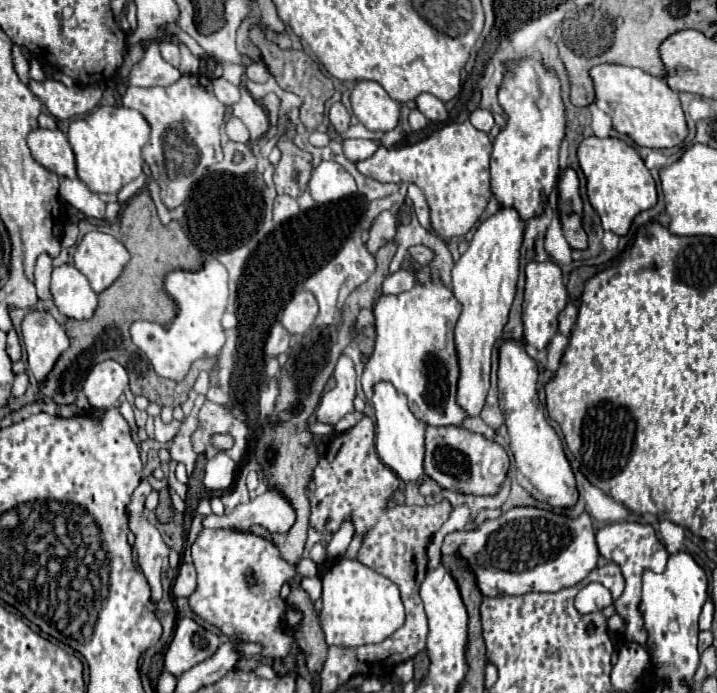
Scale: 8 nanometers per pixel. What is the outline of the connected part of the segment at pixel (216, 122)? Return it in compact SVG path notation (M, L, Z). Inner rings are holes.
M182 76L168 88L130 86L122 98L122 106L138 110L150 122L152 134L142 148L142 156L152 170L152 178L162 184L164 204L176 208L188 198L190 188L204 176L206 168L216 162L216 148L220 144L218 130L224 124L226 106L214 96L210 78L206 78L204 86L198 76Z

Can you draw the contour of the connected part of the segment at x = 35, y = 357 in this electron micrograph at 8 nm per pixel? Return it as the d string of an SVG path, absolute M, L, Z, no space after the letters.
M30 312L22 322L28 367L38 382L44 382L58 356L68 348L64 328L48 312Z

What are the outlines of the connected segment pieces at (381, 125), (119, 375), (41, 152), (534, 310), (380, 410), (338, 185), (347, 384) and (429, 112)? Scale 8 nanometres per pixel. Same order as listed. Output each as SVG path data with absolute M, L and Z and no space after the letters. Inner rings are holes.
M362 80L350 94L354 116L372 132L390 132L398 126L400 106L378 82Z
M106 360L92 368L84 382L82 392L92 408L108 410L118 402L126 386L128 386L126 370L118 362Z
M34 128L28 134L28 148L32 156L50 172L66 178L76 178L74 152L60 128Z
M530 262L526 266L526 292L524 292L524 340L526 344L534 346L536 350L544 350L550 338L558 332L558 314L566 308L568 292L562 278L562 270L556 262Z
M390 382L374 384L372 406L376 412L376 452L382 462L392 468L404 482L420 484L424 478L424 432L426 424L420 422L408 408L408 400Z
M320 162L310 178L310 194L318 204L326 204L356 192L354 178L336 162Z
M340 356L334 368L334 380L336 380L336 386L322 394L320 406L316 408L316 420L330 426L342 420L348 412L354 412L356 376L354 376L354 364L348 356Z
M420 94L416 98L416 106L418 110L432 122L444 122L448 118L448 112L444 108L444 102L440 102L436 96L432 94Z

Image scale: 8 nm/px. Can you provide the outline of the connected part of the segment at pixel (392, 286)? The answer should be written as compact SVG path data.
M398 270L396 274L390 274L390 276L384 280L382 290L384 290L384 294L400 294L400 292L410 290L414 284L416 284L414 272Z

